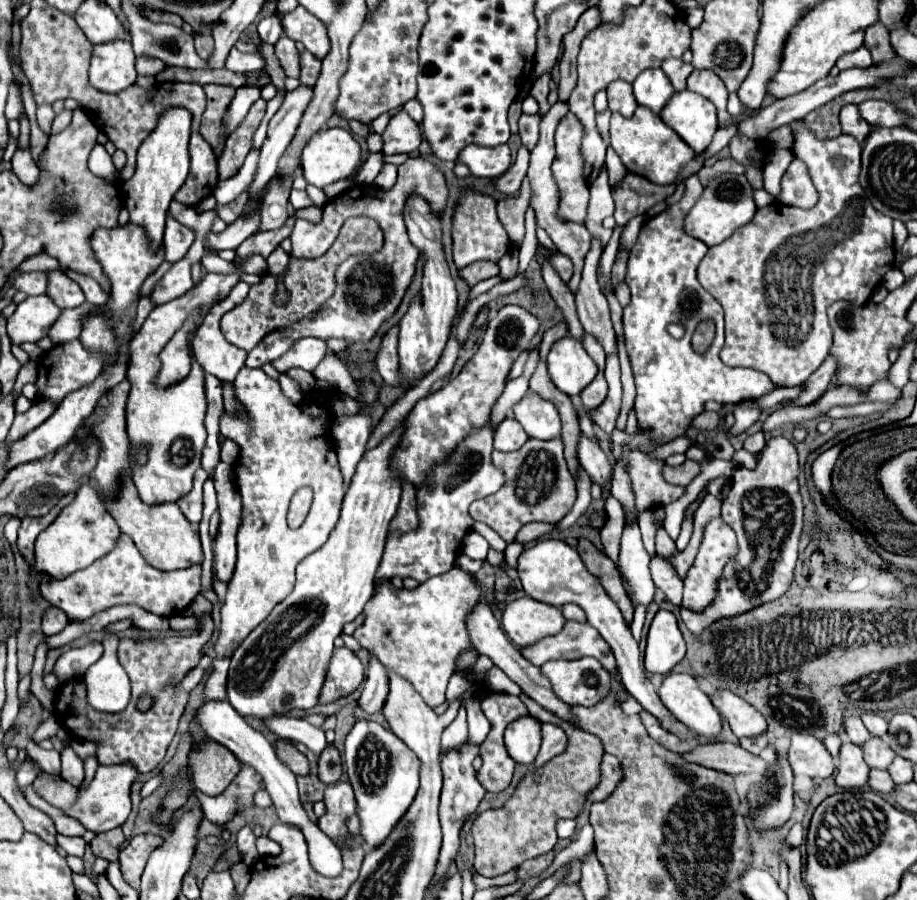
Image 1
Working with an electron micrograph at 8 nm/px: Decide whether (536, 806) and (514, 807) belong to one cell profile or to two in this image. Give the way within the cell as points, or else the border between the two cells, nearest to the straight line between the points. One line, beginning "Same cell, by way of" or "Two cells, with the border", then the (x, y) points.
Same cell, by way of (524, 805)

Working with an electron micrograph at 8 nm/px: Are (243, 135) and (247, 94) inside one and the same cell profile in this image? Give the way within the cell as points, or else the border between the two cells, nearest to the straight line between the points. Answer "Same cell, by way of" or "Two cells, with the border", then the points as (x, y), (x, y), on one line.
Two cells, with the border (230, 133), (237, 129), (237, 126), (241, 124), (243, 118), (249, 113), (251, 106), (260, 99)

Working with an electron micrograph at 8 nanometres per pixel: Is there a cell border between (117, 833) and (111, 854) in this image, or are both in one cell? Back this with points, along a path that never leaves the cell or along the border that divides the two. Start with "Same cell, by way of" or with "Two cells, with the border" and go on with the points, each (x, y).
Same cell, by way of (105, 842)

